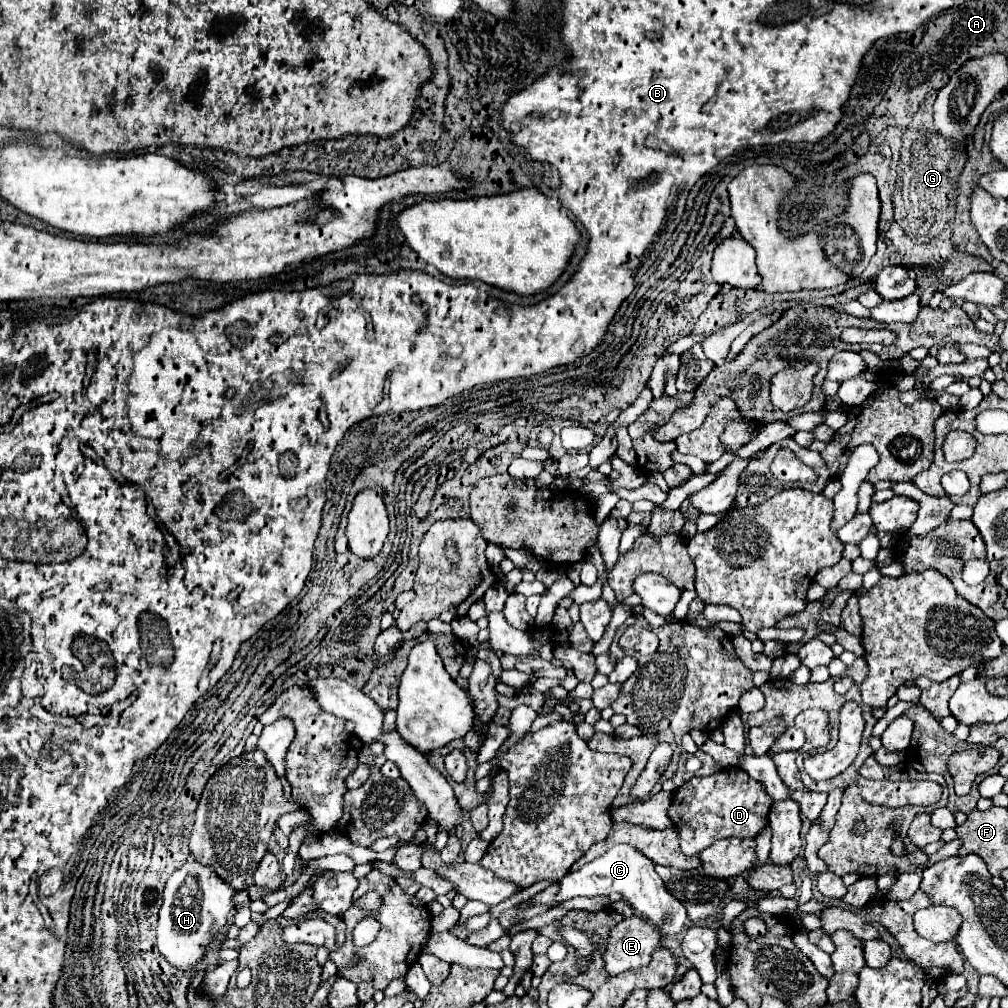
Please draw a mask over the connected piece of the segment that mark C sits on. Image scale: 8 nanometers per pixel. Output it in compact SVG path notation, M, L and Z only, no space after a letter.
M626 844L612 846L596 860L584 864L578 872L568 872L560 880L560 888L552 904L572 900L576 896L608 896L610 892L620 892L636 910L636 914L652 922L660 932L678 934L686 926L688 920L686 908L666 890L662 878L654 872L654 862L650 862L650 858L634 850L634 846L626 846Z

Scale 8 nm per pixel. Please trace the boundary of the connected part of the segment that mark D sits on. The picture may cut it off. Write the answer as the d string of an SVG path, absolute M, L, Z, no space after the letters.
M726 768L712 776L684 782L674 792L668 816L678 830L682 852L686 856L696 856L720 838L754 838L768 824L770 804L772 798L762 790L762 784L754 782L740 768Z

